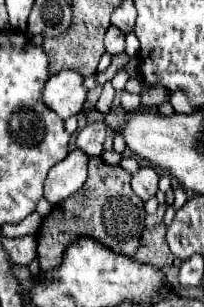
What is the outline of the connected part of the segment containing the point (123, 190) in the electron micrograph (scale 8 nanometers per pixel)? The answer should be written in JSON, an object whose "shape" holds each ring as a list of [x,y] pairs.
{"shape":[[[90,157],[86,183],[66,201],[52,207],[50,215],[44,217],[36,241],[38,241],[38,261],[42,271],[56,269],[62,263],[64,249],[78,237],[92,237],[108,249],[134,257],[140,247],[140,235],[144,231],[144,201],[136,197],[130,189],[130,173],[120,165],[108,165],[100,157]]]}

